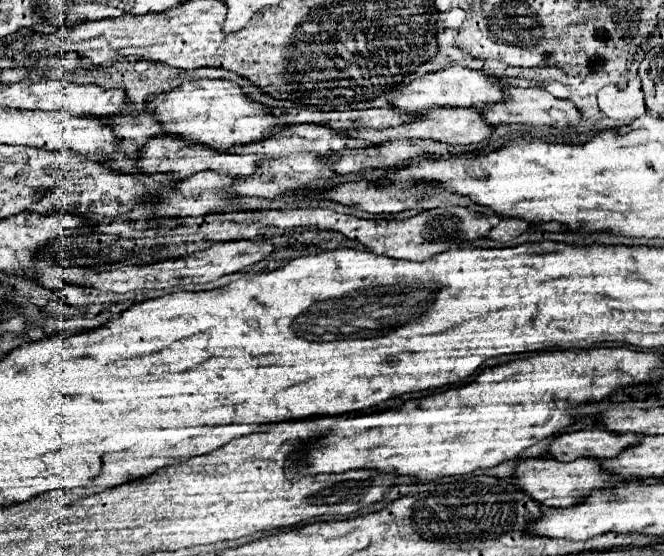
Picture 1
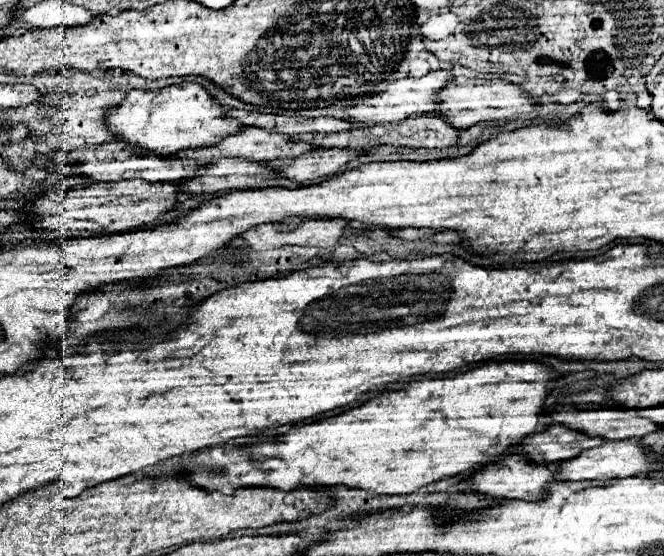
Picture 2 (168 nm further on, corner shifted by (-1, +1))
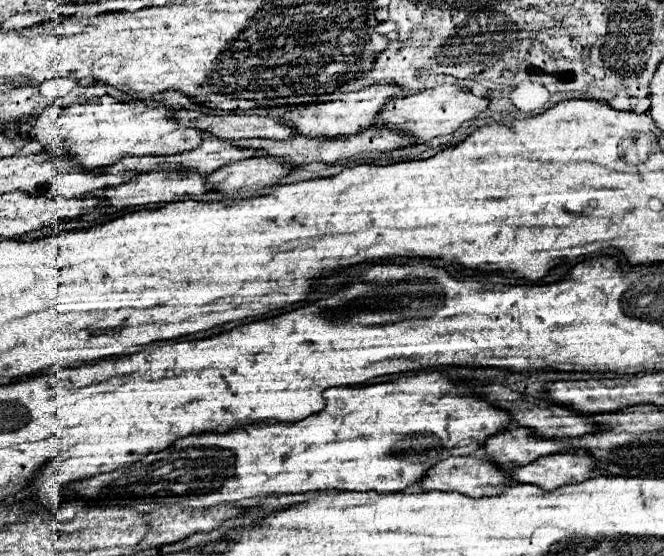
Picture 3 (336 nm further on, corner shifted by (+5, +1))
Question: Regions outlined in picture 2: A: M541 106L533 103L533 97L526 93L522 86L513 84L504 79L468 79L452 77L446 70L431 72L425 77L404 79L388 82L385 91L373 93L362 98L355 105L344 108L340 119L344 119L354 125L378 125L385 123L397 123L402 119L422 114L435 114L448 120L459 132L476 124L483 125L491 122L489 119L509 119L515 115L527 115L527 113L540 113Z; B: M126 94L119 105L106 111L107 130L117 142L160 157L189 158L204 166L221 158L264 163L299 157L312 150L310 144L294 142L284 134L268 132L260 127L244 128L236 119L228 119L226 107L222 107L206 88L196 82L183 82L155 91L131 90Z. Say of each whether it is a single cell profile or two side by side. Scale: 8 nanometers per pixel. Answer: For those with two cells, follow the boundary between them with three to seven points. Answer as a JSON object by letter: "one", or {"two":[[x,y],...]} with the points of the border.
{"A":{"two":[[452,78],[438,91],[434,98],[437,104],[430,112]]},"B":{"two":[[243,129],[207,146],[181,149],[173,155]]}}

